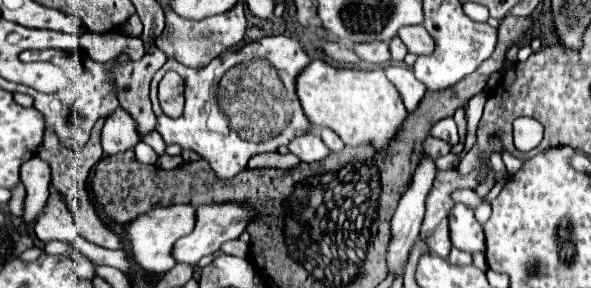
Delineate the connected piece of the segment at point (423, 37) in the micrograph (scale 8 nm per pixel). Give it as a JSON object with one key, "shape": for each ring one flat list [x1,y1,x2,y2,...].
{"shape":[[404,26,398,32,398,36,406,44,406,48,416,56,424,56,424,54,434,52,432,36,428,34,428,30,424,26]]}

